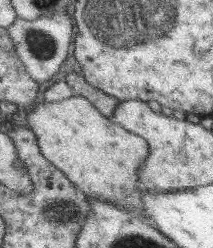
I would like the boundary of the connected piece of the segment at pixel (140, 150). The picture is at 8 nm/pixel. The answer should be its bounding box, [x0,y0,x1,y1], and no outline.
[26,96,151,213]

